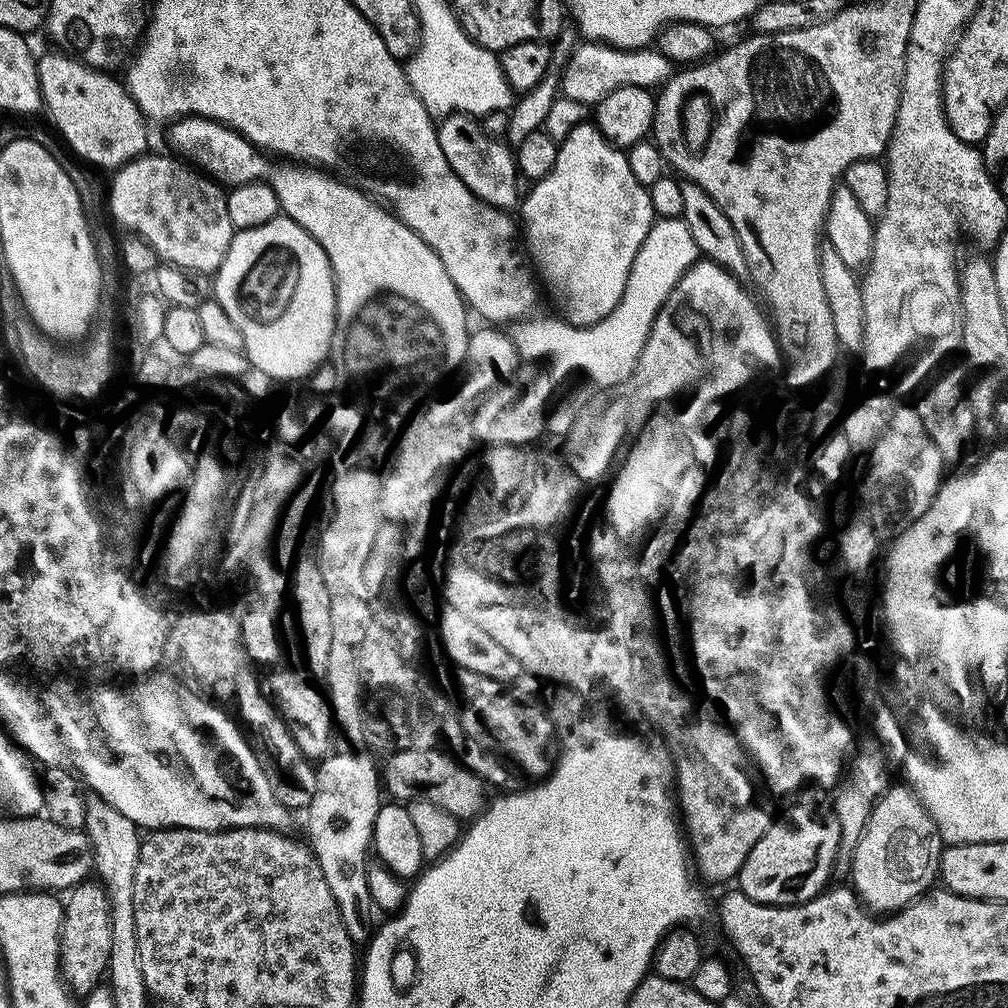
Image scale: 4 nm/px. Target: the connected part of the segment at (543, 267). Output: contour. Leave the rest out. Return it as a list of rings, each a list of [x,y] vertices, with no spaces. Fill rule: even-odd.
[[[588,122],[588,124],[580,124],[577,128],[569,130],[568,137],[566,137],[565,140],[561,139],[559,141],[558,158],[554,162],[554,170],[550,170],[550,174],[546,174],[546,178],[535,181],[535,183],[531,185],[527,196],[523,197],[522,200],[522,208],[524,204],[522,240],[526,245],[526,252],[530,257],[531,267],[538,277],[543,291],[545,288],[545,290],[552,295],[552,300],[556,303],[557,310],[561,312],[557,313],[562,317],[564,323],[573,324],[576,328],[594,326],[598,322],[602,322],[602,318],[606,318],[606,314],[610,314],[610,310],[614,310],[614,306],[620,304],[622,294],[626,290],[626,282],[630,278],[630,270],[634,266],[634,258],[638,254],[642,242],[646,242],[646,234],[650,234],[650,226],[654,219],[650,194],[643,183],[640,185],[640,180],[636,177],[636,172],[632,169],[631,162],[624,156],[627,155],[625,155],[621,149],[617,148],[616,145],[610,143],[609,140],[597,130],[595,123]]]

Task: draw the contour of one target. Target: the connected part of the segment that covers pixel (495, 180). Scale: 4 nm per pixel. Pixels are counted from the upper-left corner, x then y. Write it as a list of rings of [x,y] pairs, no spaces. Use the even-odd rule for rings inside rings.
[[[454,112],[443,117],[436,129],[442,154],[446,154],[448,164],[462,178],[462,182],[482,202],[495,208],[512,210],[521,199],[515,189],[517,178],[516,158],[513,149],[503,139],[490,136],[481,128],[481,121],[467,112]]]

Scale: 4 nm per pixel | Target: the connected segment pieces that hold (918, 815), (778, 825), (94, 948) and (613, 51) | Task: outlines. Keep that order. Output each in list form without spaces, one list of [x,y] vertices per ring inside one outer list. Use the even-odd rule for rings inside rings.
[[[895,783],[873,808],[858,846],[851,849],[851,887],[869,912],[899,912],[919,900],[937,883],[941,851],[940,831],[928,813],[921,793],[917,789],[915,792],[904,784]]]
[[[831,803],[796,804],[782,816],[758,838],[738,877],[739,891],[744,892],[746,898],[779,908],[805,904],[825,891],[830,884],[832,867],[842,855],[840,818]]]
[[[87,880],[76,885],[67,896],[69,898],[65,899],[63,905],[64,916],[60,926],[60,953],[63,955],[60,960],[61,977],[73,995],[85,998],[101,983],[108,969],[110,950],[113,946],[112,928],[109,926],[108,896],[104,892],[103,885],[96,880]]]
[[[580,42],[572,49],[572,55],[565,66],[564,74],[561,78],[560,87],[562,89],[563,99],[573,100],[576,104],[588,104],[595,106],[599,100],[606,98],[610,90],[618,90],[622,86],[642,86],[651,89],[655,86],[663,85],[669,76],[673,75],[674,64],[665,58],[660,52],[651,47],[641,48],[639,50],[629,50],[627,48],[612,48],[609,44],[598,44],[595,42]]]

